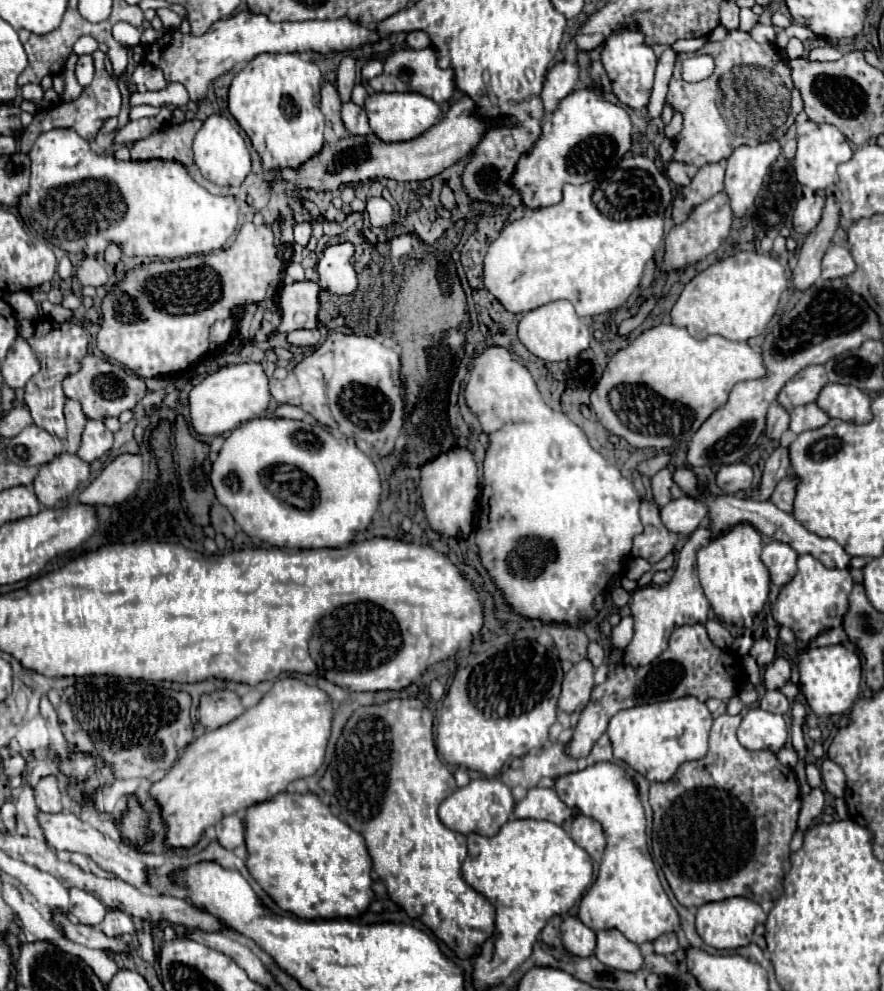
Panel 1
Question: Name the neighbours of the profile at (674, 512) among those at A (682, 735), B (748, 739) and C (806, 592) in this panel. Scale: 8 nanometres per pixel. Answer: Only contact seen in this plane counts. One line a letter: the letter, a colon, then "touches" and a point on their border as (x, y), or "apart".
A: apart
B: apart
C: apart

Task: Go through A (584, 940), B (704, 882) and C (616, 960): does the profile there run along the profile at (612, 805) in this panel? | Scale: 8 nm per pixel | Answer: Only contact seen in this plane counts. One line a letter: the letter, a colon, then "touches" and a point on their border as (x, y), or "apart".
A: touches (584, 923)
B: touches (651, 852)
C: touches (621, 933)

